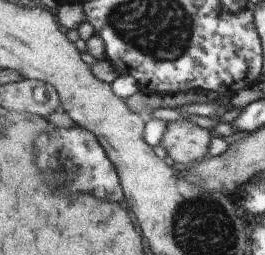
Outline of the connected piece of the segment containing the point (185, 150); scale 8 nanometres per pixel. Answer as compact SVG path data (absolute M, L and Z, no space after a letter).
M175 121L168 123L161 146L167 151L167 160L170 163L190 164L203 161L209 156L209 142L212 138L209 130L194 122Z

